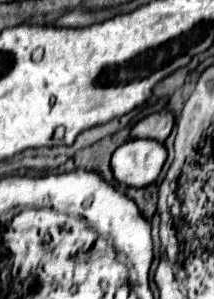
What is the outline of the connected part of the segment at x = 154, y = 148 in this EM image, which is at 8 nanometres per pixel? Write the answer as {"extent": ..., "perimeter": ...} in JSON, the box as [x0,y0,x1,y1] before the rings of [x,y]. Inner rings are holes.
{"extent":[112,138,168,188],"perimeter":[[[130,138],[120,148],[116,148],[112,156],[112,172],[114,178],[126,186],[144,188],[158,178],[166,158],[168,152],[162,142]]]}

